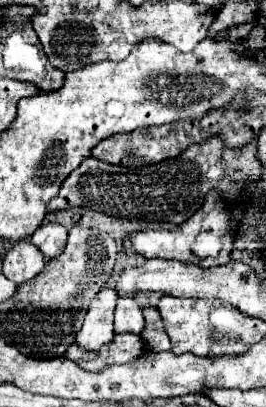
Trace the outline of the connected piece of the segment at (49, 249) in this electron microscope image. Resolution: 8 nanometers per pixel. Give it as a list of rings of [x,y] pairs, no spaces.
[[[48,223],[48,225],[38,227],[38,231],[34,231],[30,241],[42,251],[44,259],[50,261],[50,259],[58,257],[64,251],[66,237],[68,237],[68,231],[62,225]]]

